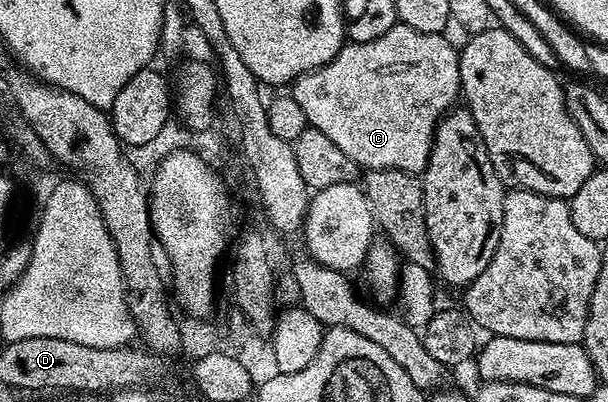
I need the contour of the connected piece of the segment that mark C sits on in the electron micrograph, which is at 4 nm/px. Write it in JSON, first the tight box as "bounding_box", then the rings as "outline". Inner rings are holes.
{"bounding_box":[291,21,462,175],"outline":[[[398,21],[391,29],[387,29],[387,33],[383,33],[383,37],[375,37],[375,41],[367,41],[366,43],[346,42],[342,46],[341,52],[330,63],[314,71],[309,71],[305,75],[300,75],[300,77],[293,80],[291,94],[295,101],[299,101],[299,109],[303,109],[306,124],[319,129],[319,133],[323,133],[334,145],[339,145],[339,149],[343,149],[343,153],[347,153],[347,157],[351,157],[351,161],[355,161],[358,168],[370,171],[375,169],[399,169],[400,171],[406,171],[408,175],[417,175],[424,172],[429,160],[437,123],[445,116],[445,112],[458,102],[459,96],[462,94],[459,51],[456,46],[453,48],[445,38],[444,34],[419,33],[419,29],[411,29],[406,23]]]}

